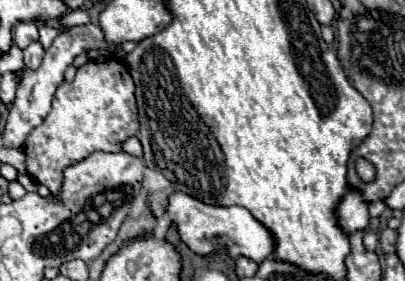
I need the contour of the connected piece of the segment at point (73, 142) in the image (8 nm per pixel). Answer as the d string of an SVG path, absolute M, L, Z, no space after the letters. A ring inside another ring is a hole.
M108 59L104 63L88 61L76 71L74 81L62 83L56 89L52 111L44 123L28 135L24 143L28 175L40 185L46 185L52 193L58 193L62 171L68 165L82 161L94 151L122 151L124 139L136 135L136 125L138 109L126 65L120 59Z

